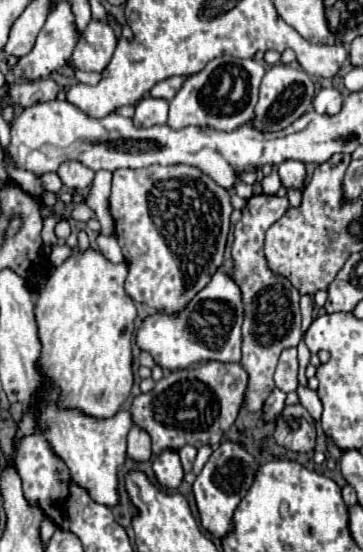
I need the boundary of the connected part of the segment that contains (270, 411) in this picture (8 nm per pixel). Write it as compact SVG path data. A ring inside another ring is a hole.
M274 388L274 390L270 392L270 396L266 398L266 402L264 402L262 420L264 420L264 422L270 422L270 420L274 420L276 416L280 416L280 412L284 410L284 400L286 400L286 394L284 394L282 390Z

